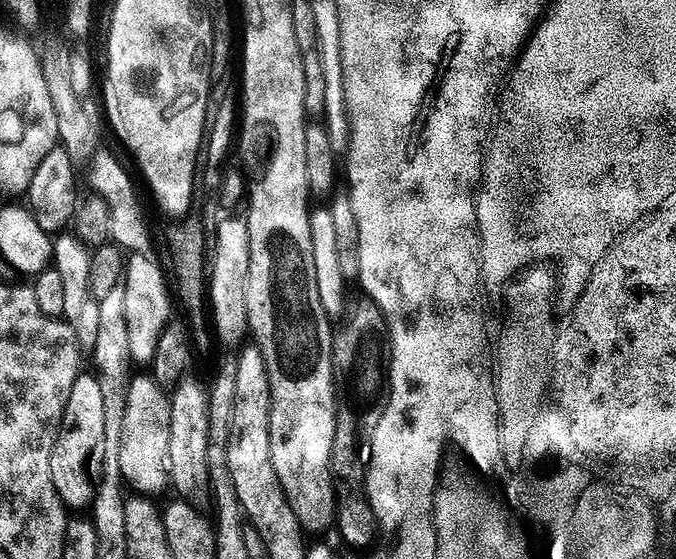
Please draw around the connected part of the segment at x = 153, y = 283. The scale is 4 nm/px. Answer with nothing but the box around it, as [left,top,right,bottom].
[122,252,174,366]

